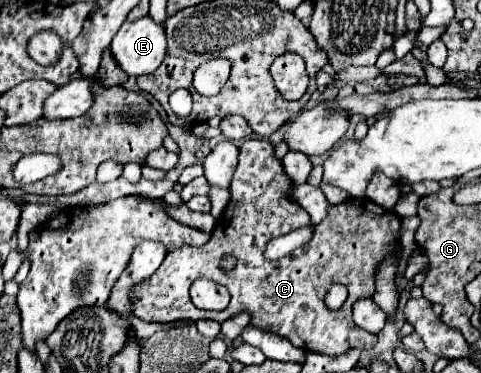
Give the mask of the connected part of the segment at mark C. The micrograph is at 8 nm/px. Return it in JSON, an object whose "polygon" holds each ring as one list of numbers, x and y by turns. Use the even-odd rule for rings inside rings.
{"polygon":[[246,140,240,146,240,162,230,184,230,204,218,218,210,242,198,248,182,246,170,252,158,268,158,274,150,276,134,290,134,314,146,322,196,322,198,318,224,322,246,310,252,314,254,326,272,330,302,350,340,356,350,348,374,348,378,334,370,334,354,324,352,304,360,296,374,294,374,268,398,242,400,218,368,198,350,198,328,208,326,220,314,226,310,242,282,260,268,262,262,254,270,238,310,226,308,212,290,196,292,186,294,182,286,174,282,160,276,158,274,146,268,140],[224,256,236,258,232,270,222,270,220,264],[198,278,226,286,232,296,228,308,220,312,196,308,188,290],[332,284,342,284,348,290,348,300,336,312,330,312,324,302]]}

